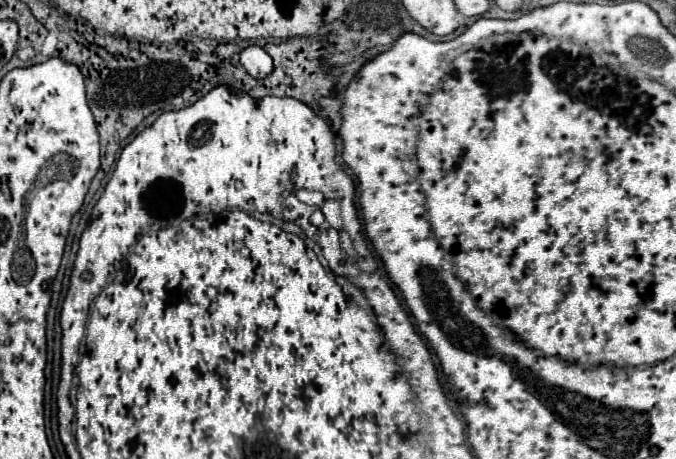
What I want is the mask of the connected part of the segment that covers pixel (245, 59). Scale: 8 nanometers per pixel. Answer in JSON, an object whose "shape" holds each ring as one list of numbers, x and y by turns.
{"shape":[[248,46,240,52,238,56,240,60,240,66,250,74,254,76,256,80,268,76,272,72,272,58,260,48,260,46]]}

